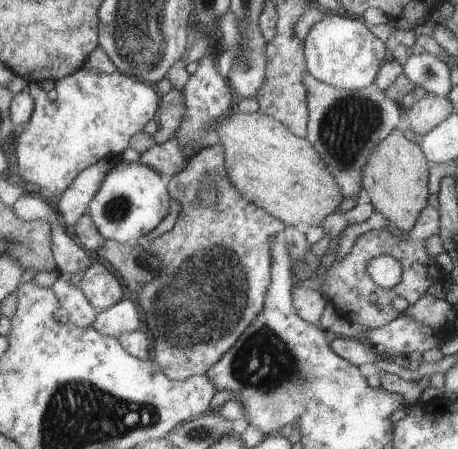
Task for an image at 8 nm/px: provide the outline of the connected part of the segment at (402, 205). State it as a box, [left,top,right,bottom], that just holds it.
[361,128,432,233]

